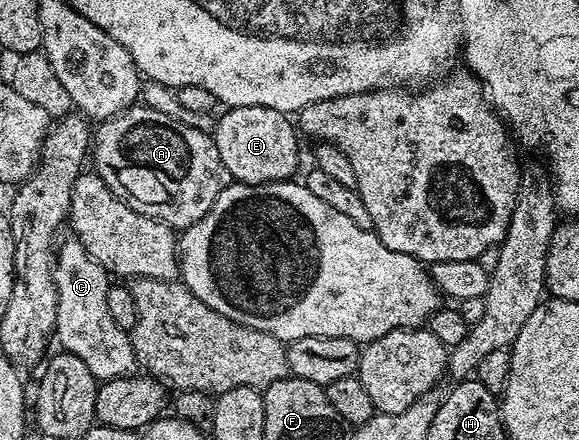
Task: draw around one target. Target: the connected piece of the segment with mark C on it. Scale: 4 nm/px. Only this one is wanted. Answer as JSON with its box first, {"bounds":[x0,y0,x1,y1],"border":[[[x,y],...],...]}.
{"bounds":[55,238,138,381],"border":[[[70,238],[58,248],[56,258],[56,293],[58,294],[58,310],[56,311],[55,339],[60,340],[59,347],[65,352],[74,354],[90,366],[90,374],[96,376],[97,381],[117,380],[120,376],[131,376],[137,371],[138,361],[132,349],[131,335],[114,318],[110,316],[110,306],[106,304],[110,287],[110,273],[86,251],[80,241]]]}

